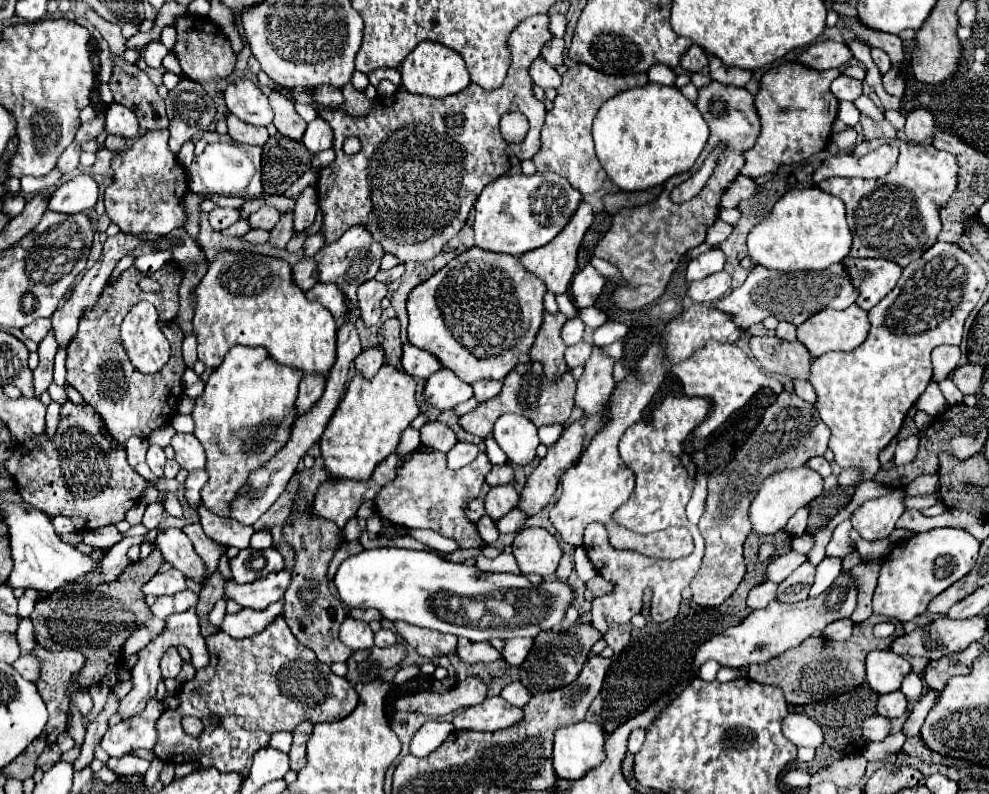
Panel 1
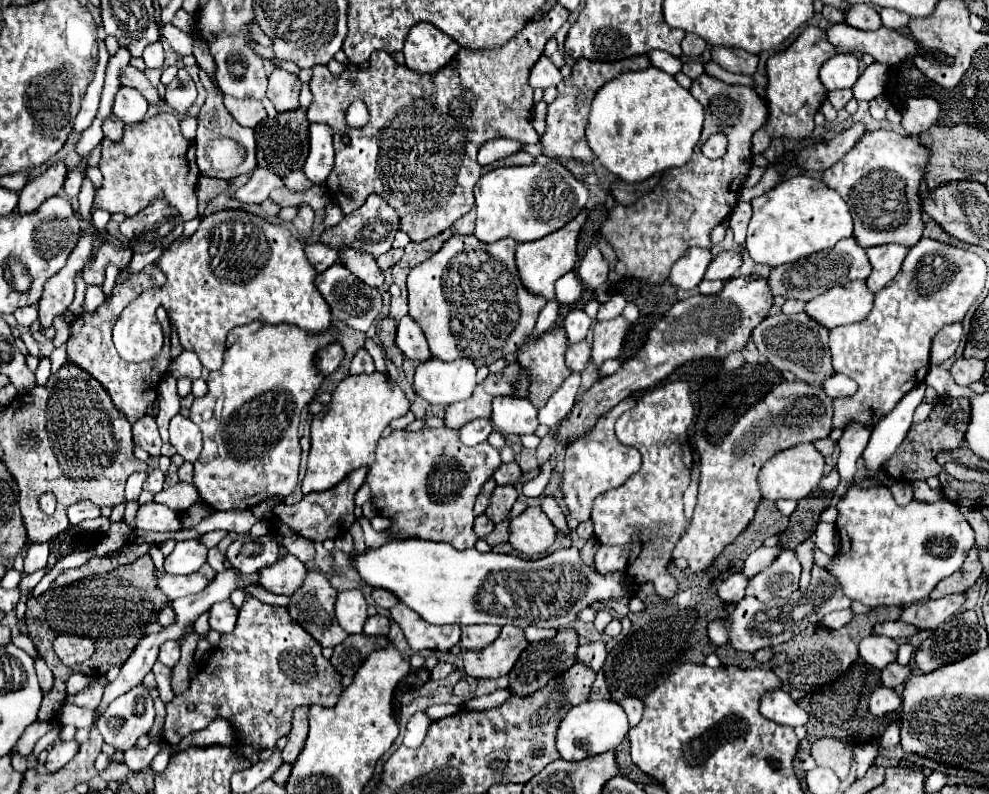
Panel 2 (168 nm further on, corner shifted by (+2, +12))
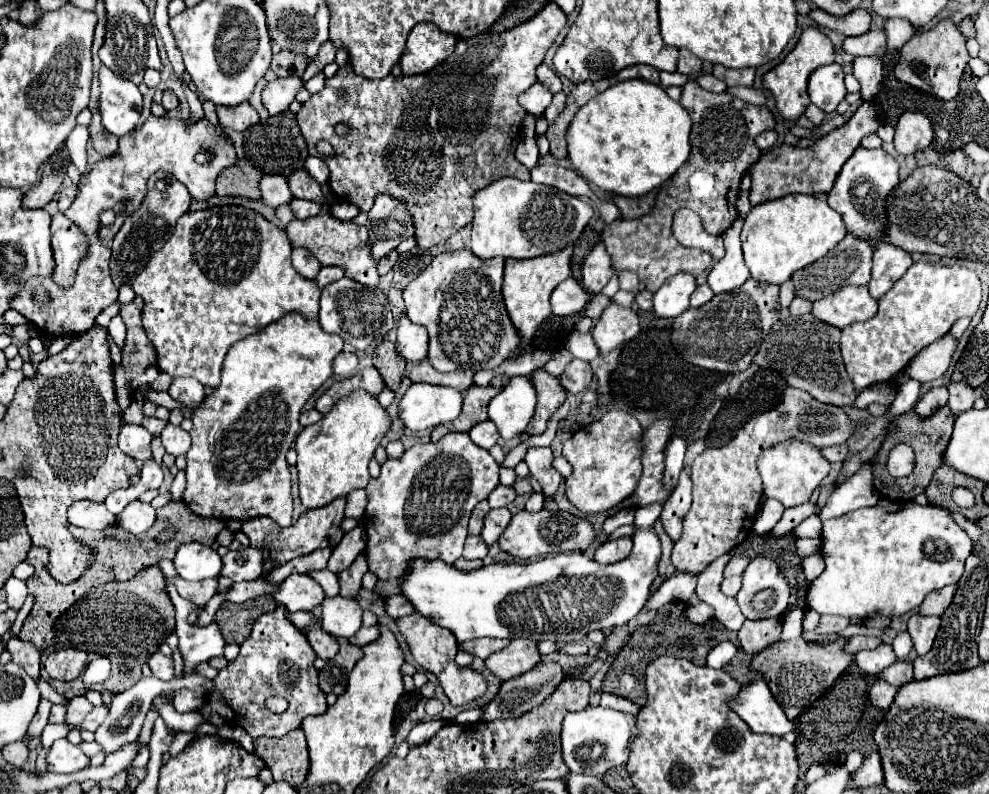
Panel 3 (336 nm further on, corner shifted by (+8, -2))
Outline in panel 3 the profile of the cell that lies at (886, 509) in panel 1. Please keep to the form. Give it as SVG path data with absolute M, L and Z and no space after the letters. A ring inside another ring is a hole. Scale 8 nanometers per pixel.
M915 502L901 512L869 506L829 520L823 524L821 542L827 566L807 590L809 608L819 614L863 620L907 614L921 606L929 592L957 584L965 560L973 550L971 538L957 526L949 512Z

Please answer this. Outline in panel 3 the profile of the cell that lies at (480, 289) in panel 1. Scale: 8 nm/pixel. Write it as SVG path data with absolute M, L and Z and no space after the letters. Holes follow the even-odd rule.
M469 250L443 252L405 288L407 316L429 330L429 360L439 372L491 370L519 346L501 298L503 258L481 260Z

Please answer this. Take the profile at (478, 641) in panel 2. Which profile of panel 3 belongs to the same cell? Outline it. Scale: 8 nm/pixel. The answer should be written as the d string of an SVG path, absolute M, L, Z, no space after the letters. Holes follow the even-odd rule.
M477 638L477 640L467 640L461 644L463 650L475 654L477 658L487 658L491 656L493 652L499 652L503 650L511 640L499 640L499 638Z

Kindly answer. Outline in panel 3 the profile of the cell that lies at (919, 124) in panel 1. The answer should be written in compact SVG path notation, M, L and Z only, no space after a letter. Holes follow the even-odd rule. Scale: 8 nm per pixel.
M905 112L895 126L895 150L903 156L923 150L933 140L933 124L919 112Z

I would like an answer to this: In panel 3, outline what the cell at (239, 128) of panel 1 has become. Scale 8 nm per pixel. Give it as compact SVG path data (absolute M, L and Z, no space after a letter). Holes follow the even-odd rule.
M249 102L237 104L237 106L217 106L217 116L223 126L239 130L239 132L259 122L259 114Z

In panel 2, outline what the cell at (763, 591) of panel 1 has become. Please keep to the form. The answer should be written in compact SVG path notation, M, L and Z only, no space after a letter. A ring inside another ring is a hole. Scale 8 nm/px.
M733 574L719 586L719 598L723 598L725 602L737 604L745 596L747 582L749 582L749 578L745 574Z

